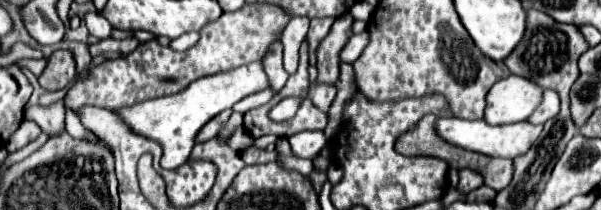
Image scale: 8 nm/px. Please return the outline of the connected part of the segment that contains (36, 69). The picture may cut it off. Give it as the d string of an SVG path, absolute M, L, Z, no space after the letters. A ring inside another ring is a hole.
M24 59L24 61L20 61L18 63L20 67L28 67L36 77L44 71L44 67L46 67L46 59Z

